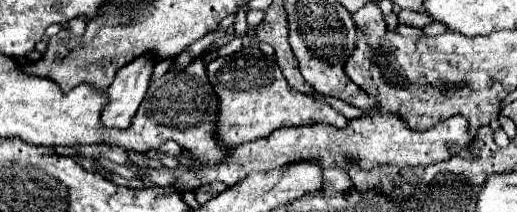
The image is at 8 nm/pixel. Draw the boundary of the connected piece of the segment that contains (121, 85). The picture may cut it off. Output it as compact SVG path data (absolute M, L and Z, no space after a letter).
M145 53L117 71L107 89L109 105L101 113L101 123L117 129L131 125L131 119L147 93L155 63L157 57L153 53Z

